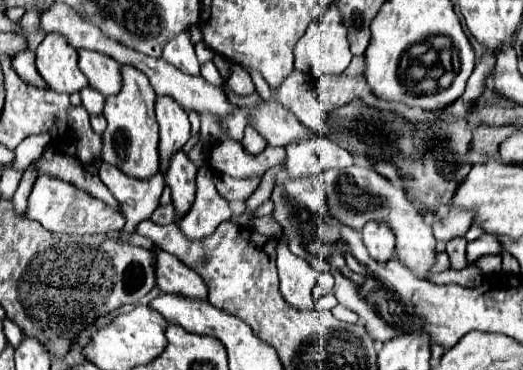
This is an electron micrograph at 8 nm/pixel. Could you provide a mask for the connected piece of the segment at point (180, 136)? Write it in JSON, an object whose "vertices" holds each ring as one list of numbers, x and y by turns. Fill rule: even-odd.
{"vertices":[[170,97,156,99,156,119,160,125,160,173,166,175,170,167,170,157,180,151,190,139,190,121,186,111]]}

